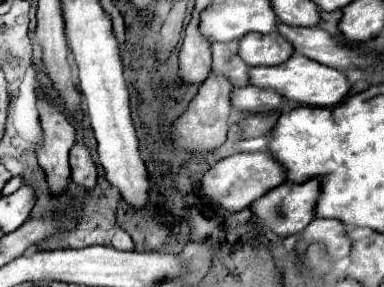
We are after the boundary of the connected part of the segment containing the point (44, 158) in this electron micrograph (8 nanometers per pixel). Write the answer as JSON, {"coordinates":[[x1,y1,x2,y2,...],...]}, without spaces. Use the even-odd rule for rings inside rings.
{"coordinates":[[38,99,40,123,44,131,44,143,38,151,38,163,46,173,48,187,54,195,62,193,70,181,68,153,76,143,76,129,66,115,52,107,46,99]]}

